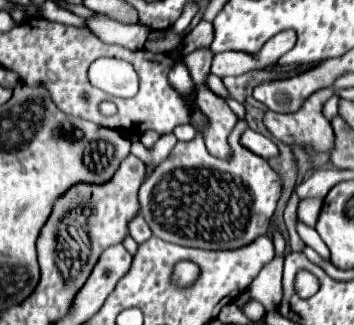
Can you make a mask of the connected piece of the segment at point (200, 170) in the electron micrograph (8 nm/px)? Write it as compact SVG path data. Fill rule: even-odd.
M197 108L192 109L191 125L196 130L194 140L190 142L178 142L170 156L158 164L152 174L146 178L146 182L140 188L140 214L148 222L150 230L154 236L180 244L180 246L190 246L190 248L204 248L204 250L230 250L230 248L240 248L250 244L254 238L266 234L270 226L270 218L276 210L276 204L282 194L282 182L280 176L270 168L270 164L260 158L258 154L250 152L240 144L240 136L248 128L244 120L238 120L236 128L230 134L230 146L234 156L224 162L220 158L214 158L206 146L204 146L204 136L201 133L201 125L207 123L207 118Z

